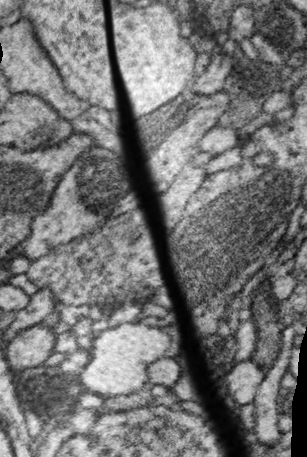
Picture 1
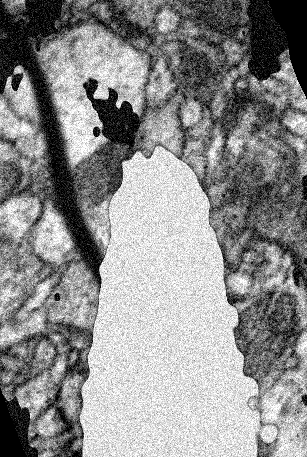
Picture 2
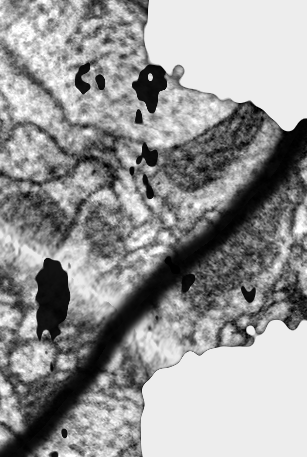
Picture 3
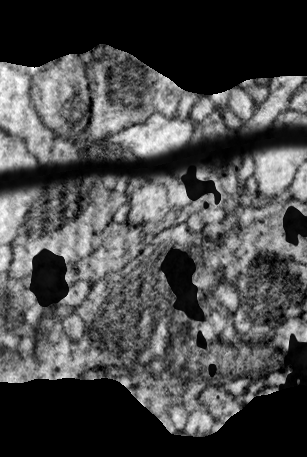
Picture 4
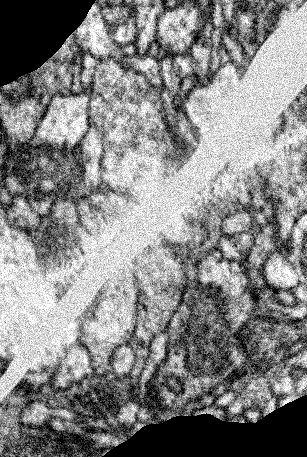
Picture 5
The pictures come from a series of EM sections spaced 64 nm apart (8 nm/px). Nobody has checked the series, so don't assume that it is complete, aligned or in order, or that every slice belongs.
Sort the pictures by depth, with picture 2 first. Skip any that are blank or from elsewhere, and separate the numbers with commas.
2, 5, 4, 1, 3

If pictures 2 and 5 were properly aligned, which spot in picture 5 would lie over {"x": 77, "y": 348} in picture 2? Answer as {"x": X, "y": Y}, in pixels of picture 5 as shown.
{"x": 151, "y": 57}

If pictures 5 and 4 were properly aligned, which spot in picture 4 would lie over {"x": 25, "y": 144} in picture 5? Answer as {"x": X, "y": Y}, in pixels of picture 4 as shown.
{"x": 104, "y": 134}

